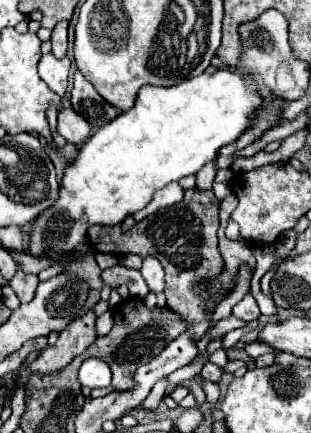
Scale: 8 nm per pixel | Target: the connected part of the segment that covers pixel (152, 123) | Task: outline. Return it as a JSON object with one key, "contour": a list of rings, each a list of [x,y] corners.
{"contour":[[[218,69],[216,73],[202,73],[198,77],[186,79],[174,87],[154,87],[146,85],[138,91],[136,103],[130,111],[120,113],[108,125],[102,125],[82,147],[78,157],[66,167],[60,187],[58,201],[46,209],[32,225],[32,237],[28,247],[34,257],[48,255],[58,259],[70,253],[74,247],[86,243],[88,225],[118,225],[126,215],[142,209],[154,191],[164,185],[178,181],[180,177],[198,173],[206,163],[218,157],[224,145],[240,139],[262,111],[264,97],[258,81],[248,75],[240,75],[230,69]]]}

